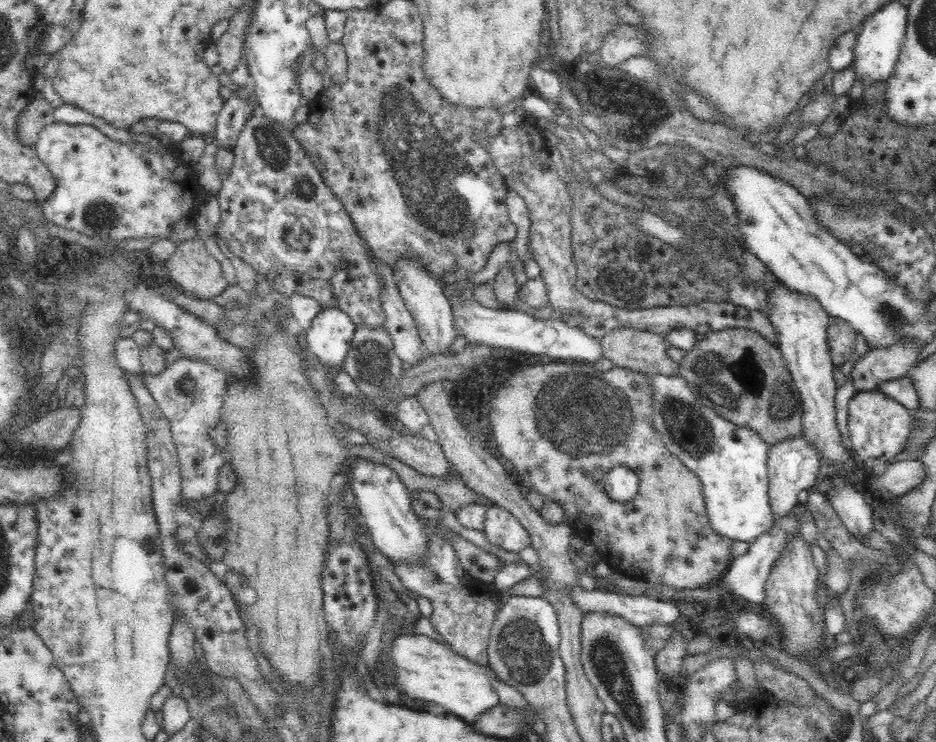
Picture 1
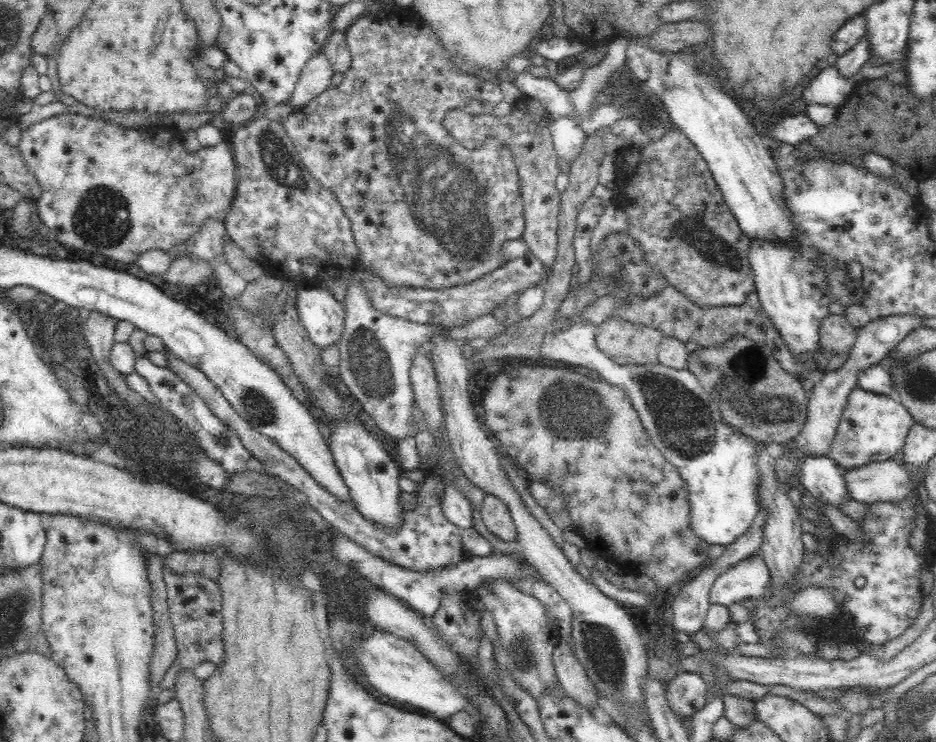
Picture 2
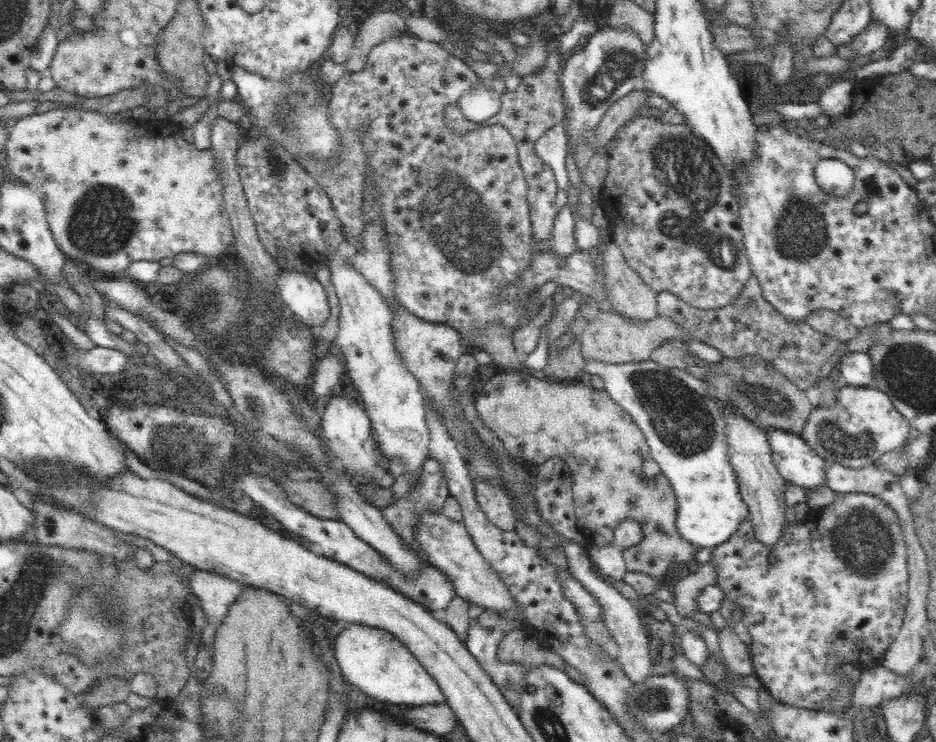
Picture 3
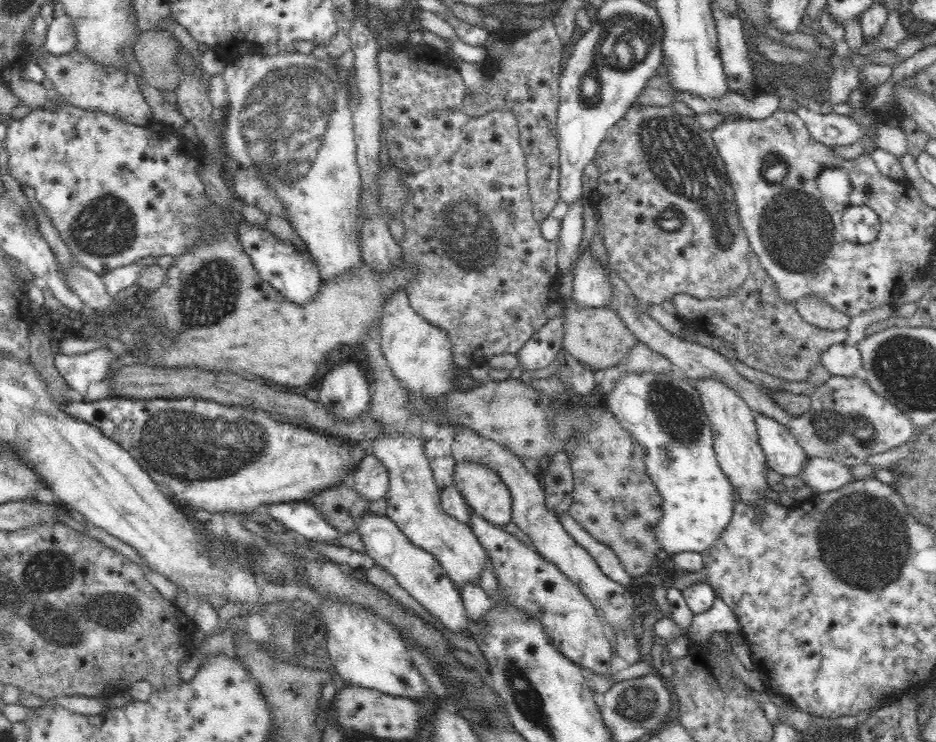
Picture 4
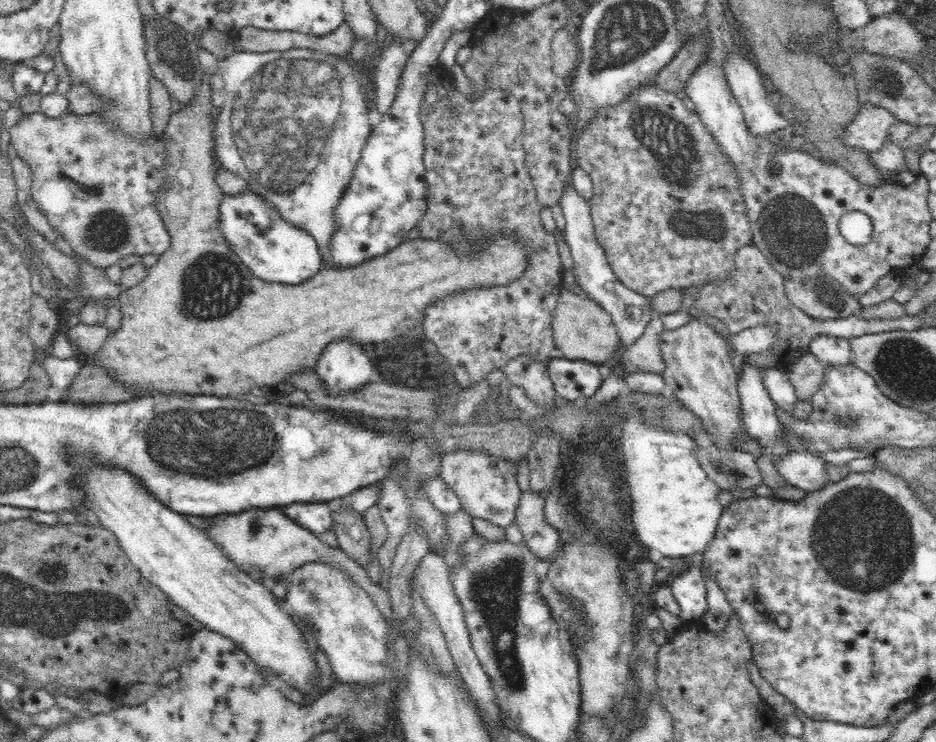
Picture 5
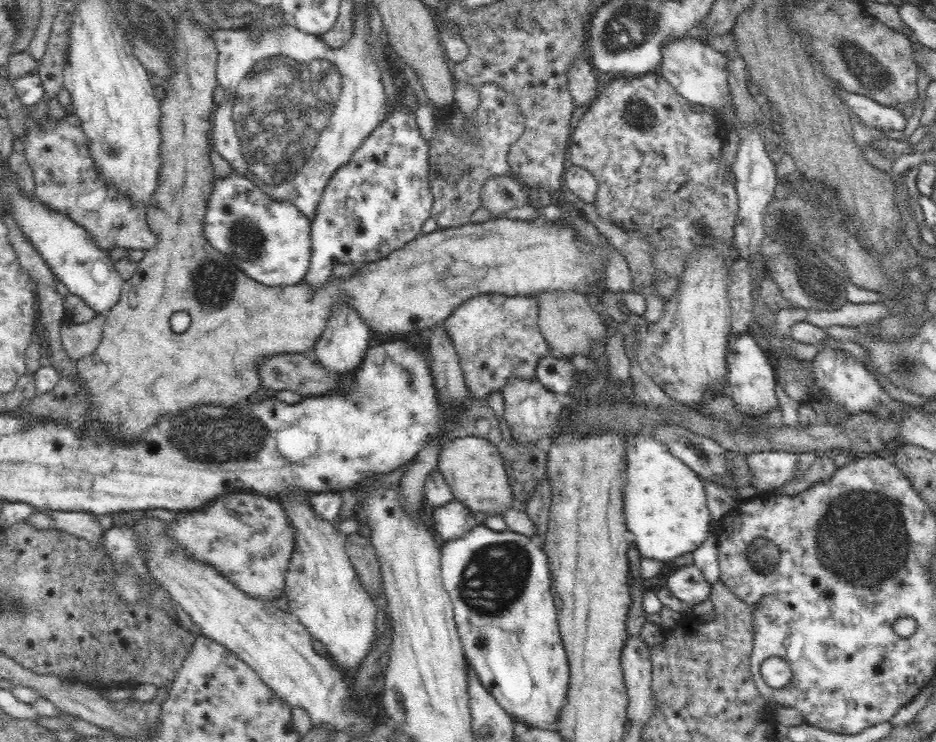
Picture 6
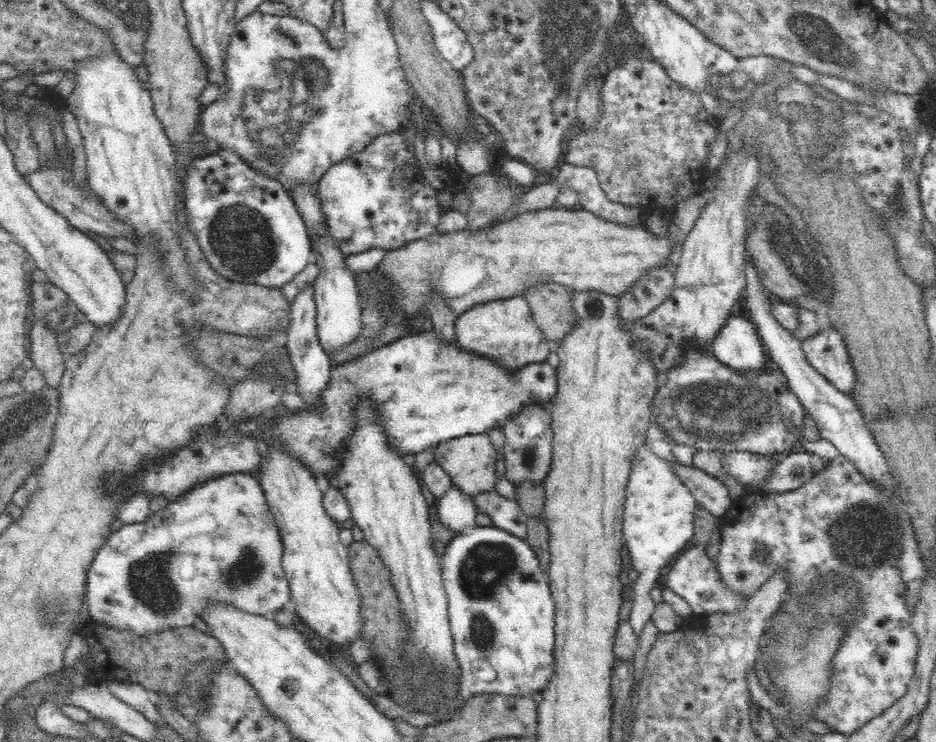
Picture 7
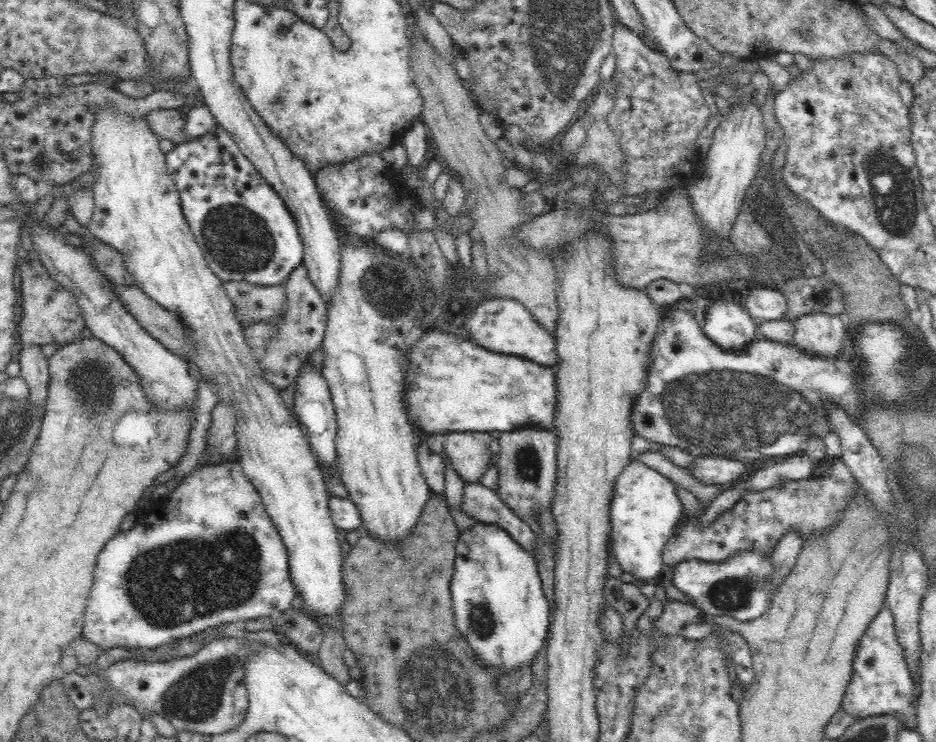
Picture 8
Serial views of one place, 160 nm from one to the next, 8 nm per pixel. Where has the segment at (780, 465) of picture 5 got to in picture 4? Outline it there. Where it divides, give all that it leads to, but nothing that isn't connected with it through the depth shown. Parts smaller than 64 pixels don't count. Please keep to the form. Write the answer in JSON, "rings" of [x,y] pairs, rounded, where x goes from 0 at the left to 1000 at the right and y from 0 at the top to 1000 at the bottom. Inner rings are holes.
{"rings":[[[863,616],[856,643],[871,666],[896,659],[901,652],[913,647],[902,624],[878,616]]]}

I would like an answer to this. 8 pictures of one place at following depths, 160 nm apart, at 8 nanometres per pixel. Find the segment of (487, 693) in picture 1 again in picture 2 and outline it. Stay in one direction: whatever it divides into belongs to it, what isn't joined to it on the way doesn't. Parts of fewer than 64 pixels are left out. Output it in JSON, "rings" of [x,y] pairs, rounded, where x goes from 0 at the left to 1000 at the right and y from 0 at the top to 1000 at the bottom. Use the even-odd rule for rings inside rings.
{"rings":[[[402,849],[393,863],[389,863],[385,871],[380,871],[380,887],[385,895],[385,907],[391,919],[410,938],[417,938],[425,946],[434,946],[447,954],[453,954],[458,962],[470,970],[474,970],[483,962],[498,953],[504,954],[503,943],[491,935],[480,914],[474,908],[448,873],[444,873],[437,863],[427,860],[420,853]]]}

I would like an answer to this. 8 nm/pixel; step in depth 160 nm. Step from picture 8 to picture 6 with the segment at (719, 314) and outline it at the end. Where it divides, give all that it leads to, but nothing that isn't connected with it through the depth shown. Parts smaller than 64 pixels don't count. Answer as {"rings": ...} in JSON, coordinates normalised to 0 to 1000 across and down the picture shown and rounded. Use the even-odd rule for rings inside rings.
{"rings":[[[795,446],[790,451],[780,453],[776,488],[777,518],[774,527],[778,535],[785,540],[786,554],[791,559],[807,562],[818,558],[831,549],[828,488],[824,485],[822,474],[810,465],[803,450]]]}

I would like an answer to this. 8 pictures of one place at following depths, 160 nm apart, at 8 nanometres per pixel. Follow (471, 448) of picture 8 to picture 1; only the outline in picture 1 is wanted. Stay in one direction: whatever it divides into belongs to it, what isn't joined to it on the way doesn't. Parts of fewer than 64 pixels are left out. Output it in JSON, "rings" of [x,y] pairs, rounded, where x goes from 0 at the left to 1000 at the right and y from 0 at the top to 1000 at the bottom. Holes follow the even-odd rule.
{"rings":[[[528,678],[518,687],[516,717],[528,736],[545,744],[567,736],[564,716],[557,704],[543,686]]]}

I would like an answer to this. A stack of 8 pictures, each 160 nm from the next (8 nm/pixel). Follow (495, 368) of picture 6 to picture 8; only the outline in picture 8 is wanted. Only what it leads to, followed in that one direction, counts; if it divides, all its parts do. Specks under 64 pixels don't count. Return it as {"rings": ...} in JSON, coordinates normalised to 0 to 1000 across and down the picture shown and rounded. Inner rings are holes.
{"rings":[[[519,402],[494,435],[500,443],[500,456],[526,474],[557,480],[581,493],[593,495],[596,488],[592,453],[572,433],[563,415],[547,402]]]}

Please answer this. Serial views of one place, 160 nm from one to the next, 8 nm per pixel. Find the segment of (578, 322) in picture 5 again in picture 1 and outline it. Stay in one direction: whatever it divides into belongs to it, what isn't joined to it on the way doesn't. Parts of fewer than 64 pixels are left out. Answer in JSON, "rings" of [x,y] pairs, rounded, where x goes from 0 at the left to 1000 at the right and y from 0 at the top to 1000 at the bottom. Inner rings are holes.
{"rings":[[[660,441],[642,456],[644,481],[653,485],[658,495],[675,497],[696,508],[699,505],[718,505],[722,503],[725,489],[720,488],[713,476],[709,450],[675,441]]]}

